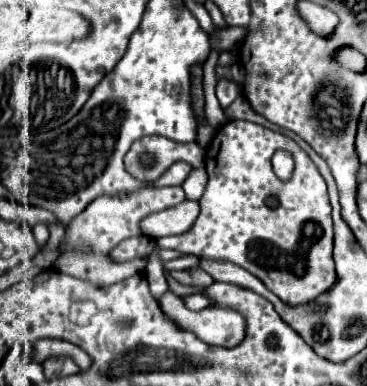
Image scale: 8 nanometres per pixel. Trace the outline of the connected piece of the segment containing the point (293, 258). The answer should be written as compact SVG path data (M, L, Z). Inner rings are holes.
M228 121L218 129L206 151L206 171L208 187L200 199L200 215L196 223L182 235L158 239L160 249L176 249L182 253L192 253L200 259L220 259L236 263L256 275L274 295L278 295L288 305L312 301L334 285L334 265L328 265L332 263L333 249L332 207L328 188L316 165L312 165L312 161L296 145L296 141L284 139L284 134L264 129L250 121ZM276 151L288 151L294 157L294 171L288 181L278 179L272 171L270 161Z

